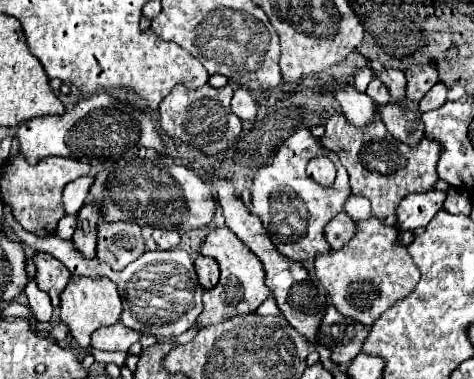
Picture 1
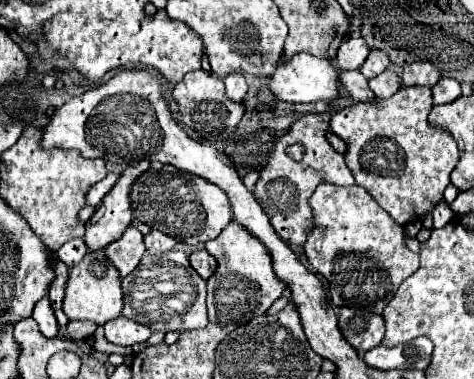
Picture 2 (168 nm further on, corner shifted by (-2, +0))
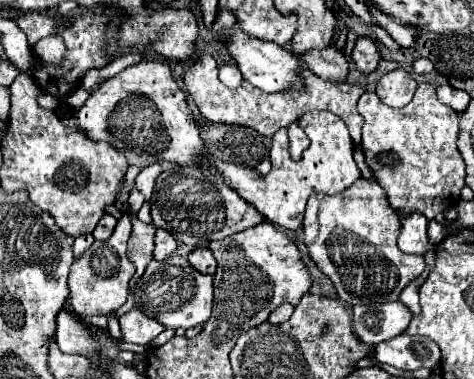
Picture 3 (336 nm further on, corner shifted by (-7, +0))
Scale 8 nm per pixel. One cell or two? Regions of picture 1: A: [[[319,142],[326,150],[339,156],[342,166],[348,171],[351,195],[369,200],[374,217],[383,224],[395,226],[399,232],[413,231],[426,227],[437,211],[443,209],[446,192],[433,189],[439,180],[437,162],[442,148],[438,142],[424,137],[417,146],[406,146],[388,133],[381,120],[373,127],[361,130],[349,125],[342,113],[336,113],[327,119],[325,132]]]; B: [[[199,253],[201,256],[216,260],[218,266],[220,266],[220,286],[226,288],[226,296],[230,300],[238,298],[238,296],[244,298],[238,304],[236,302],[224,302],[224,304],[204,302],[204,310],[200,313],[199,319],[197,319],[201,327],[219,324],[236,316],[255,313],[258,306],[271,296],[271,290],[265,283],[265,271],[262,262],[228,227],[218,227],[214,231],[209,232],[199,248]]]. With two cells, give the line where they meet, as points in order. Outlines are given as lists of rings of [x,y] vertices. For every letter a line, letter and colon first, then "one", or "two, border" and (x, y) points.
A: two, border (432, 189), (415, 192), (404, 197), (397, 205), (395, 225)
B: one

